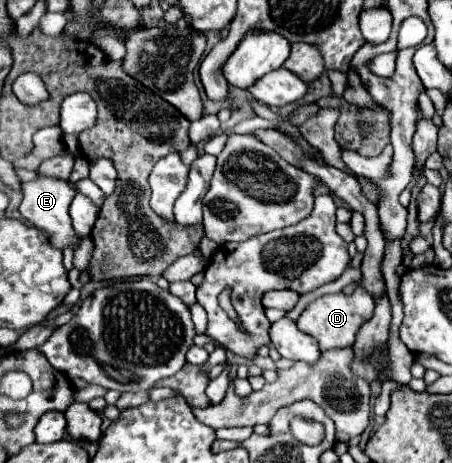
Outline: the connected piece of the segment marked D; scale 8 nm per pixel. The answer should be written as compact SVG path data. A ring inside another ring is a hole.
M356 286L354 294L350 296L344 296L342 292L338 294L326 294L326 296L320 296L318 300L314 300L304 312L302 316L298 318L298 328L310 336L314 336L324 350L332 350L332 348L346 348L346 346L352 346L354 340L356 340L356 332L360 330L360 326L364 322L370 320L370 316L374 314L374 300L372 296L362 288L362 286Z

